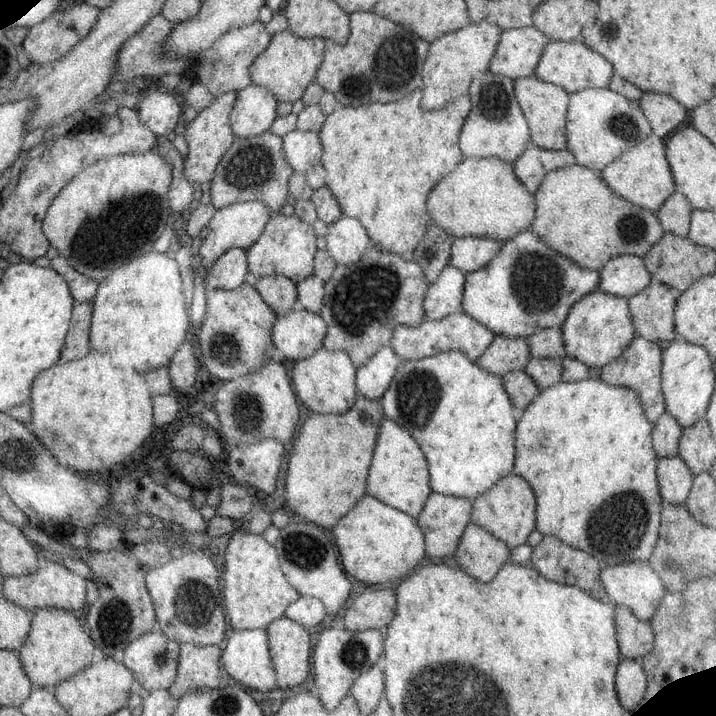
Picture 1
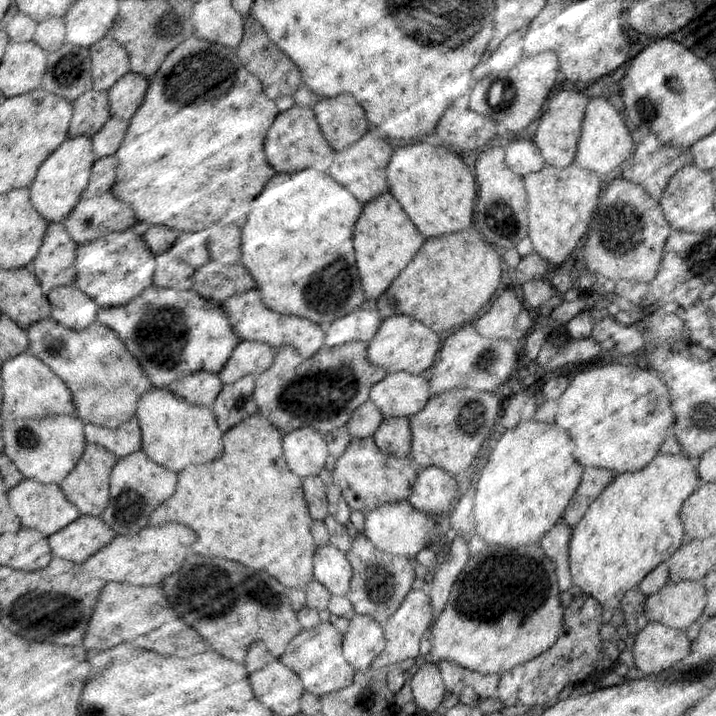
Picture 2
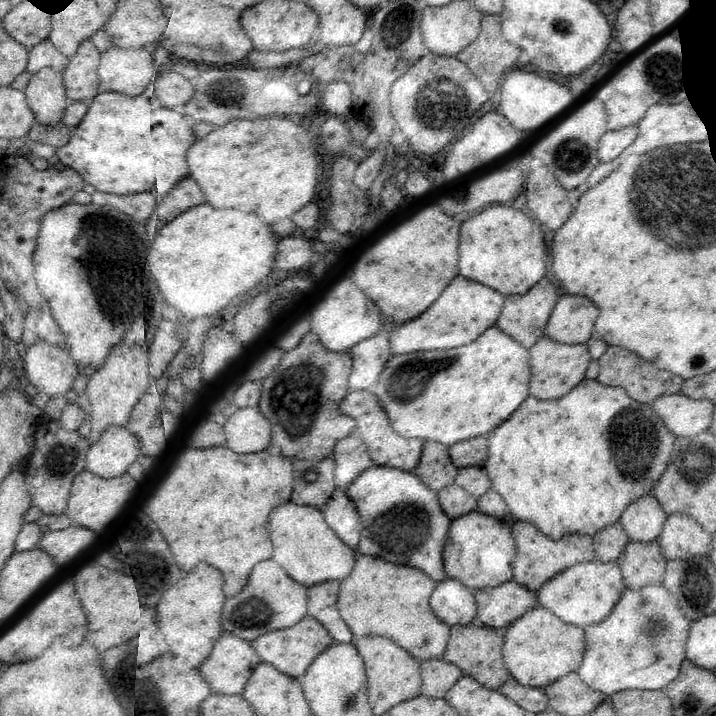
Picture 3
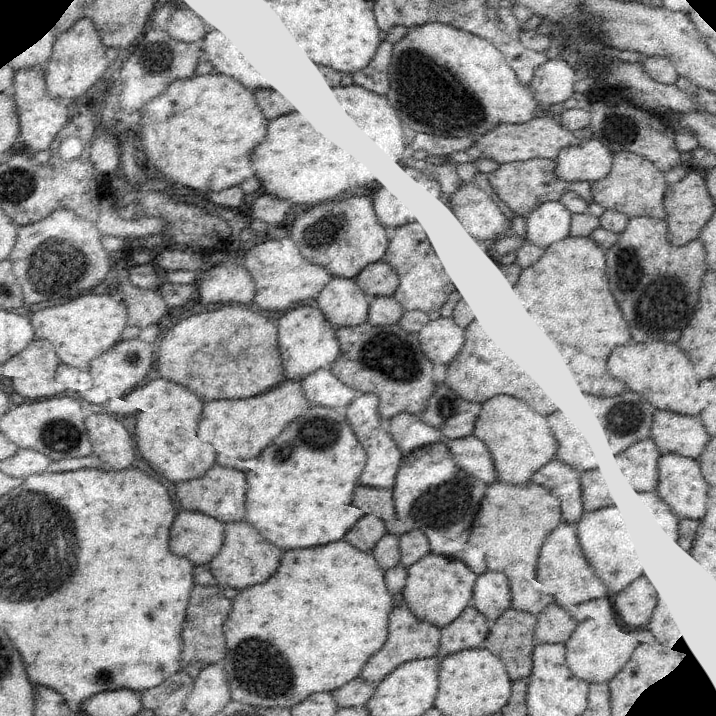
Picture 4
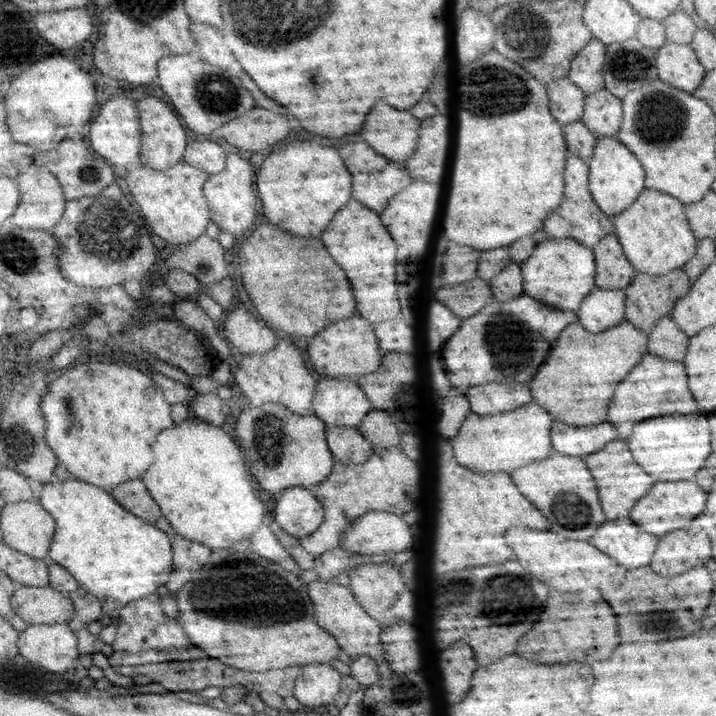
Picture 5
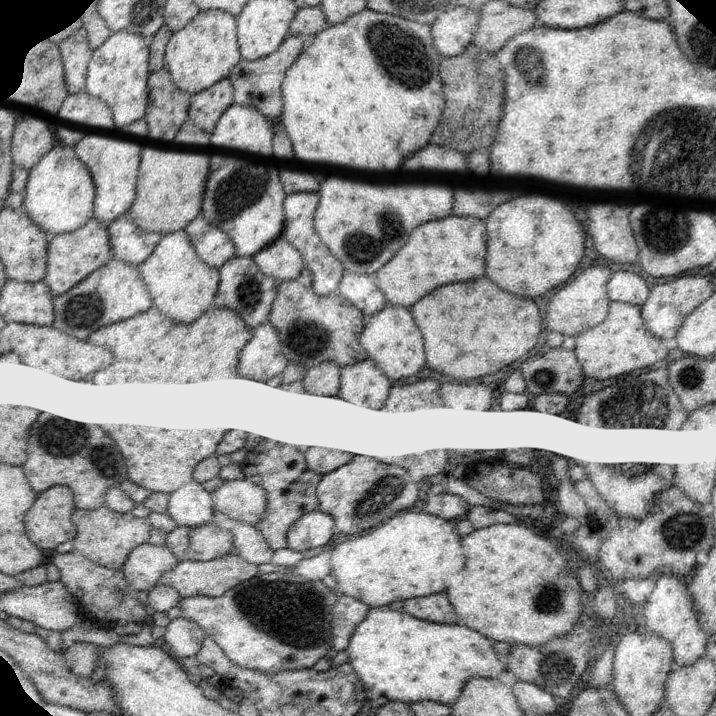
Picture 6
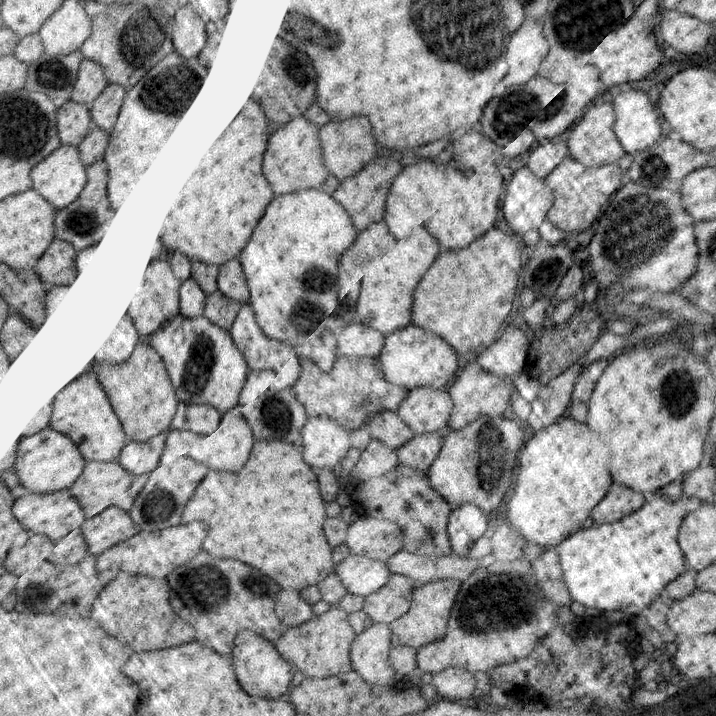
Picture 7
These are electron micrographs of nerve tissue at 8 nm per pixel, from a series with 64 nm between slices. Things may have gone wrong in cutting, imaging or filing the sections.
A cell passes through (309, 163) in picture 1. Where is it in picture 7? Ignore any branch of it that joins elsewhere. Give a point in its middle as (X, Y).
(361, 576)

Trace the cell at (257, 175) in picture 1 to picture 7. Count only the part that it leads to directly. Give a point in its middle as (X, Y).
(390, 603)

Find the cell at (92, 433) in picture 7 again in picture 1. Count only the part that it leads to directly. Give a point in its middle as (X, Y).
(642, 177)

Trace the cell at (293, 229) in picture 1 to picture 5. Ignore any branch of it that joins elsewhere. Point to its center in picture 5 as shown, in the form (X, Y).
(389, 482)

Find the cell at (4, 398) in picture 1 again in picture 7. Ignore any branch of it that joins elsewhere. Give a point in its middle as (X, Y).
(617, 567)

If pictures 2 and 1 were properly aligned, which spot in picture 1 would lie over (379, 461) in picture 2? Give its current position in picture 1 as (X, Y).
(280, 266)

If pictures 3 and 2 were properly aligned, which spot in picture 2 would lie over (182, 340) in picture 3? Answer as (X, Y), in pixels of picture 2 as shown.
(456, 536)

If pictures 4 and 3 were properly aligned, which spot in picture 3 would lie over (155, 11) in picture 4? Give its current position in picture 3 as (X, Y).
(179, 60)

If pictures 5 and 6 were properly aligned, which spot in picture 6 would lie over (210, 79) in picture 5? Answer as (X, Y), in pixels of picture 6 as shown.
(679, 220)

